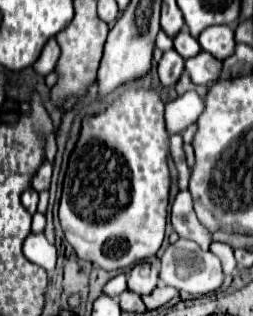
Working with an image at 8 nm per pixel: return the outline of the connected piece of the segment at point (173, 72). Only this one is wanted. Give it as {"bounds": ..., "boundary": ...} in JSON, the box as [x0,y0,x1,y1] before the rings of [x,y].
{"bounds":[158,49,184,87],"boundary":[[[174,49],[166,51],[158,63],[158,75],[160,75],[162,85],[166,87],[174,85],[180,79],[182,71],[184,71],[184,59]]]}

